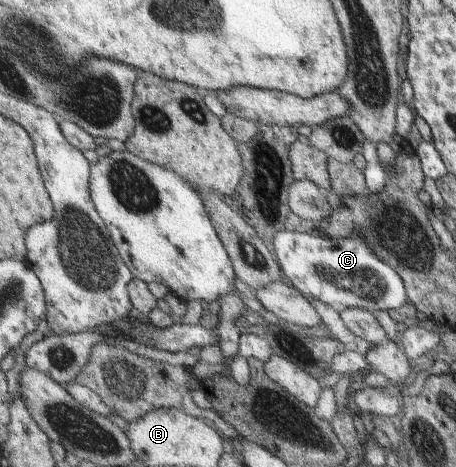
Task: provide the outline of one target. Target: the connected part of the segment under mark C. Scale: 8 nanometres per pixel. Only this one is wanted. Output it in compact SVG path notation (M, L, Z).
M276 231L269 239L275 262L302 296L312 297L335 309L352 307L368 312L398 309L407 301L402 279L382 263L360 235L331 239L323 233Z

